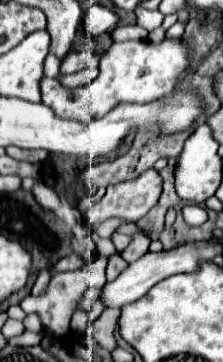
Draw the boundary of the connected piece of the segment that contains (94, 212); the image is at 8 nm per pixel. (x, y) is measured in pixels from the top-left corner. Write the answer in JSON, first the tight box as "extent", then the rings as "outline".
{"extent":[84,170,162,224],"outline":[[[148,170],[136,180],[110,186],[104,198],[96,206],[92,206],[84,216],[90,224],[98,224],[108,218],[138,222],[158,202],[160,194],[162,176],[156,170]]]}

